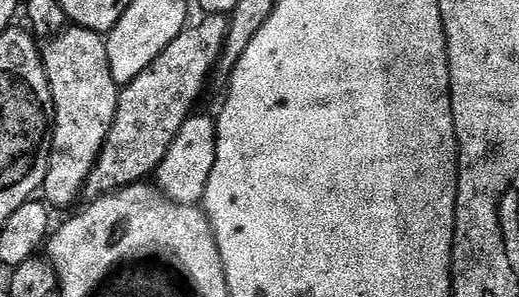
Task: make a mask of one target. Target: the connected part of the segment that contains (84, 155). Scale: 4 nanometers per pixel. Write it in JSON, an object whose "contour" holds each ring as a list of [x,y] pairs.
{"contour":[[[70,26],[58,36],[52,37],[46,44],[49,45],[44,45],[43,59],[53,95],[53,141],[43,185],[43,200],[53,210],[69,207],[72,209],[77,196],[79,200],[85,191],[85,183],[107,142],[107,134],[111,134],[111,126],[115,122],[119,86],[111,74],[106,37],[102,33]]]}

